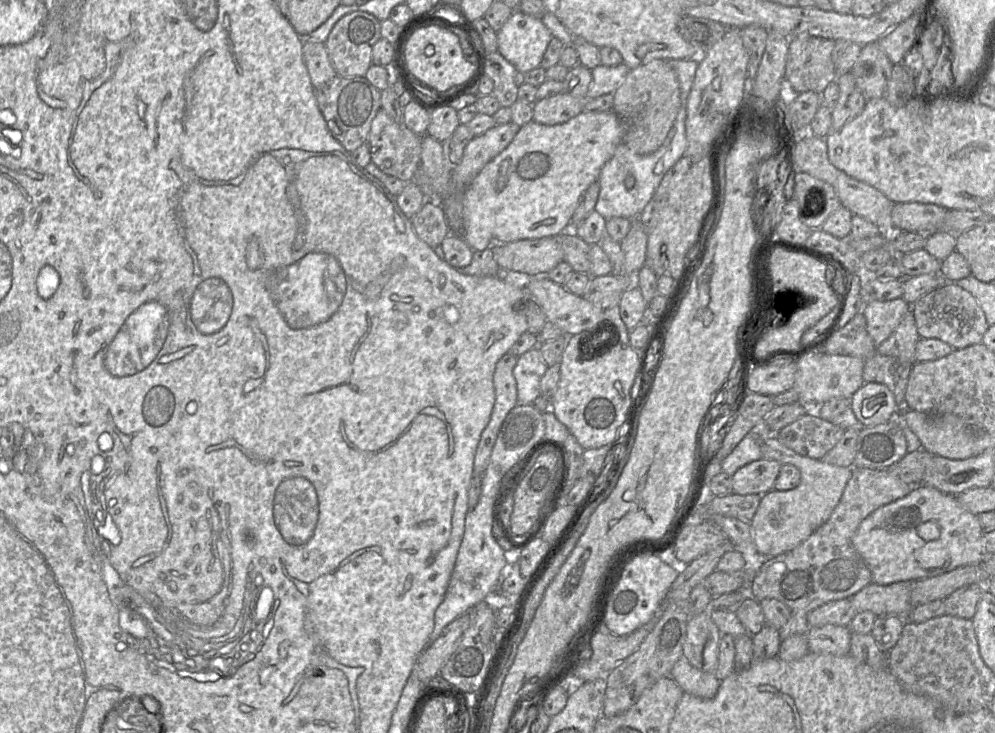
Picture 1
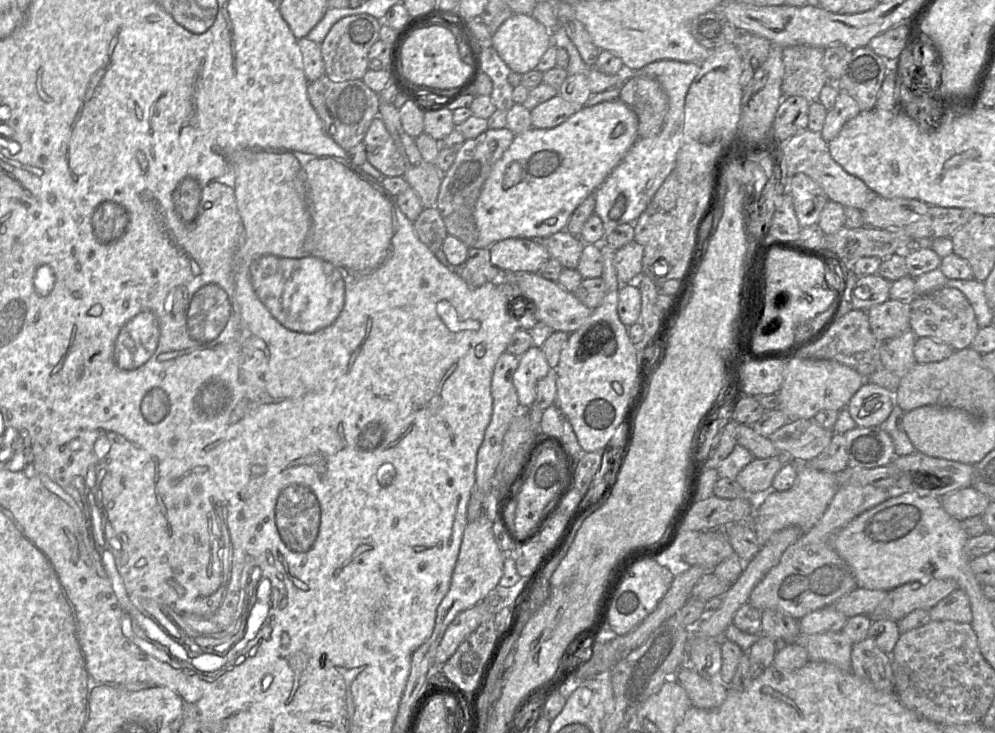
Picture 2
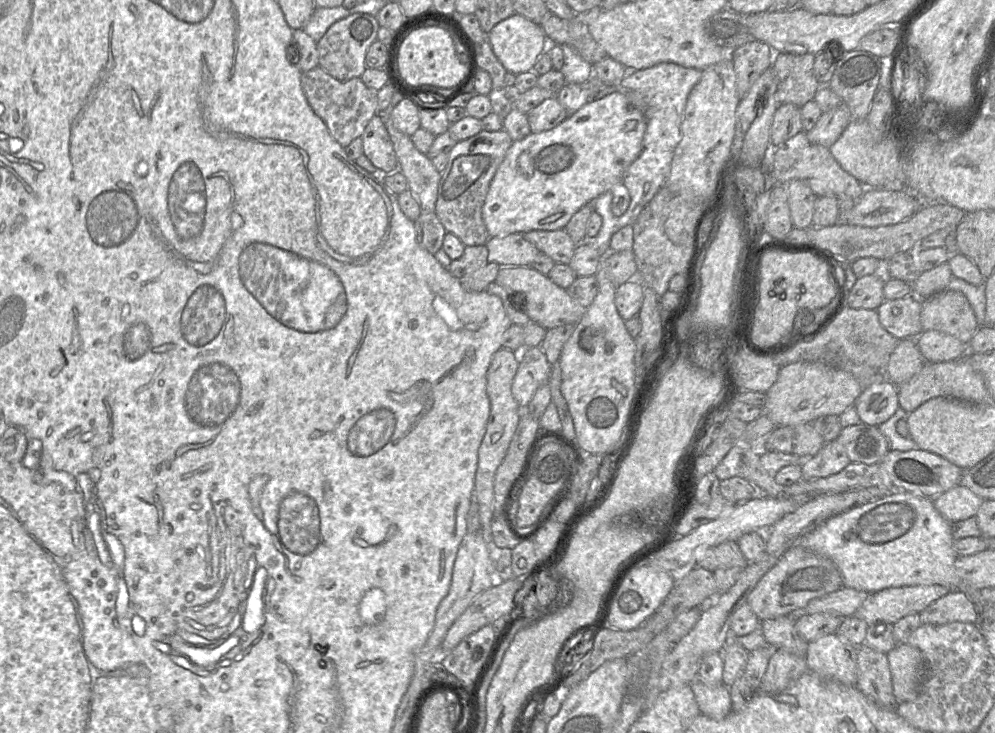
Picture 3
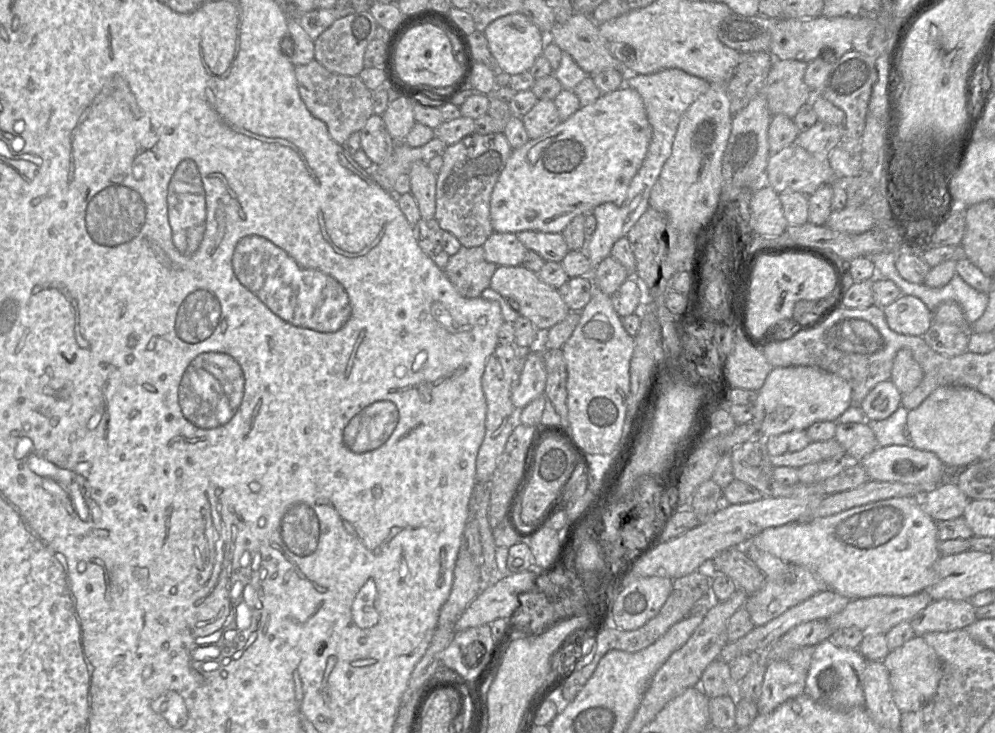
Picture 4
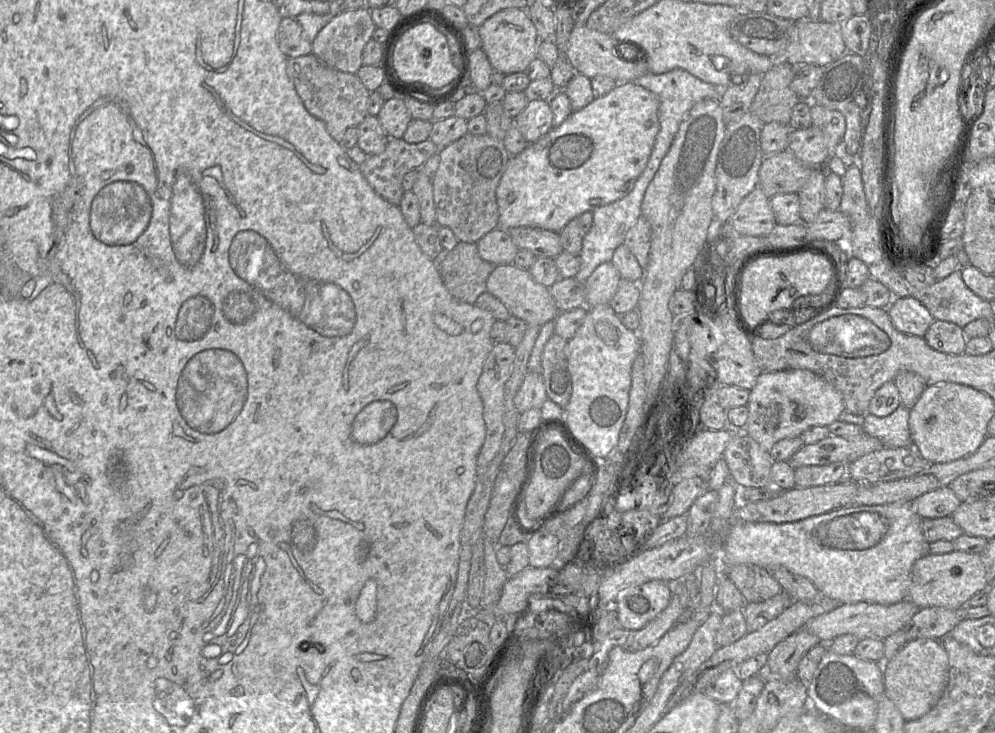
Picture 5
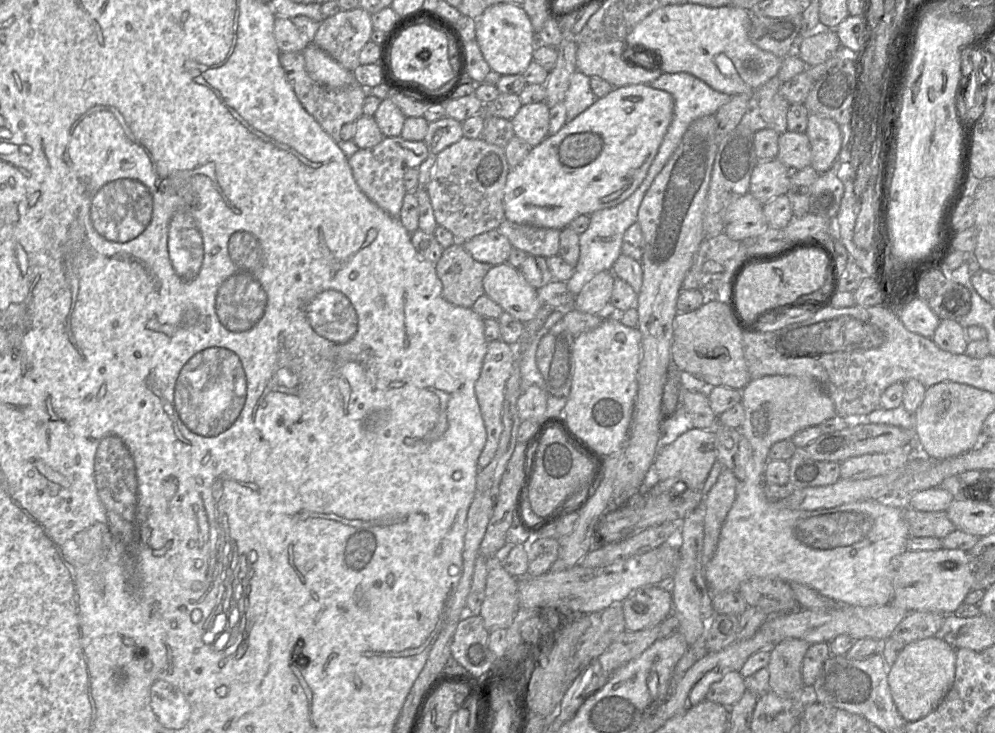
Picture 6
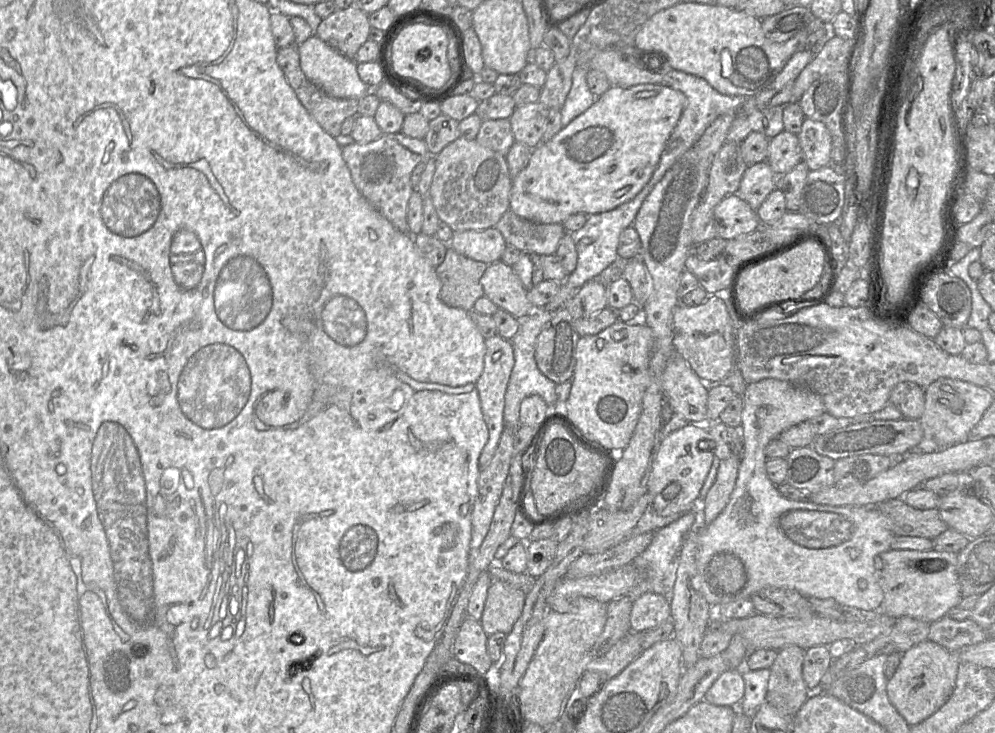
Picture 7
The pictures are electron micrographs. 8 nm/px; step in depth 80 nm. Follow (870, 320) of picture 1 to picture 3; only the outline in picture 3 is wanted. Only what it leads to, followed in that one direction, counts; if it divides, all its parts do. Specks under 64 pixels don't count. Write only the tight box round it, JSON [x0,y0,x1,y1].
[877,295,923,339]

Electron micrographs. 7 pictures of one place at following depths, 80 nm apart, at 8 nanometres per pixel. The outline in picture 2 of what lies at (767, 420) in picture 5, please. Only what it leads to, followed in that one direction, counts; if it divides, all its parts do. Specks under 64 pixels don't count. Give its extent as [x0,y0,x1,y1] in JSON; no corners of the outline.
[778,358,865,419]

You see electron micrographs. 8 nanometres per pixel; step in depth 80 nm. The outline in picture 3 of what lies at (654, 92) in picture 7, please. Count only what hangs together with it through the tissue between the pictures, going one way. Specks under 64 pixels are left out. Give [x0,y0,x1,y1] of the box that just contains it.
[482,91,645,236]

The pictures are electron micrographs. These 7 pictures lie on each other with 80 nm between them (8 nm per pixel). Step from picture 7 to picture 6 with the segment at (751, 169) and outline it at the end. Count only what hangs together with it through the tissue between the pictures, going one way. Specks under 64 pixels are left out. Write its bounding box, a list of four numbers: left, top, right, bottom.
[749,158,791,203]

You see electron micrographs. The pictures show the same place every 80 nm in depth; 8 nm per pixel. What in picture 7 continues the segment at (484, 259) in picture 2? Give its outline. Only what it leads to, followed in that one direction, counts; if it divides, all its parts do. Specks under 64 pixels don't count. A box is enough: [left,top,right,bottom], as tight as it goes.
[435,247,488,310]

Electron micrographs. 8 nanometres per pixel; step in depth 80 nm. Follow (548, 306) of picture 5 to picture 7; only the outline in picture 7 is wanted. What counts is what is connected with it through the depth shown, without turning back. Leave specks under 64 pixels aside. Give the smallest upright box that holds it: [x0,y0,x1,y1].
[480,261,538,319]

